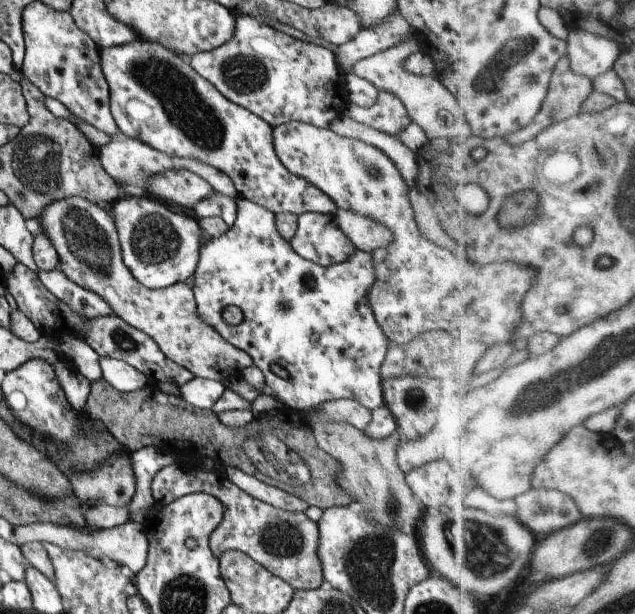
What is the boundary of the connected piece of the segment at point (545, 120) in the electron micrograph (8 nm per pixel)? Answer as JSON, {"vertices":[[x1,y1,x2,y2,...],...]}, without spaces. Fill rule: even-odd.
{"vertices":[[568,56,559,60,559,64,555,66,555,72,553,72,553,78,551,78,551,86,549,86,549,94,547,94,547,100,545,100,544,110,537,116,536,121,517,132,511,133,511,136,504,136,504,140,511,145,523,145,529,143,533,138,537,138,543,130,547,130,549,126,568,120,577,114,582,113,585,102,596,91,594,81,587,76,581,76,581,74,575,74,575,70,571,68,571,57]]}

